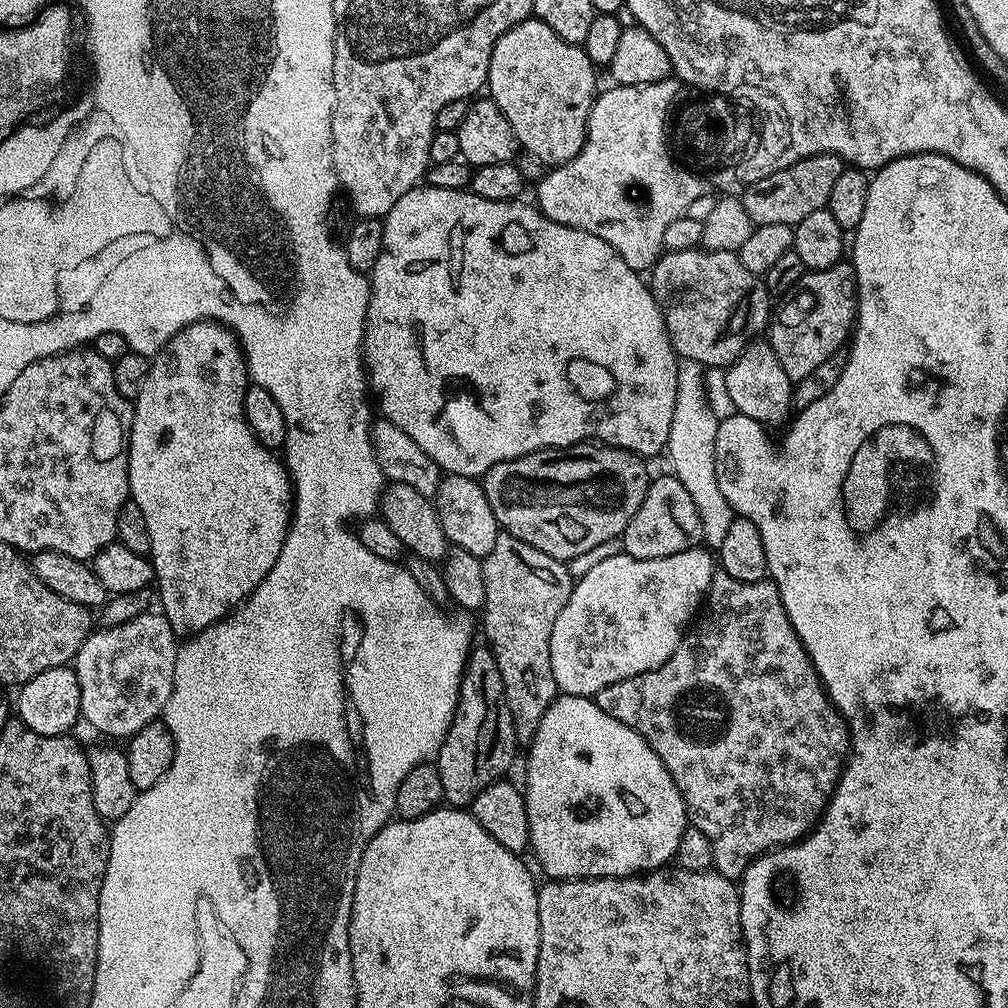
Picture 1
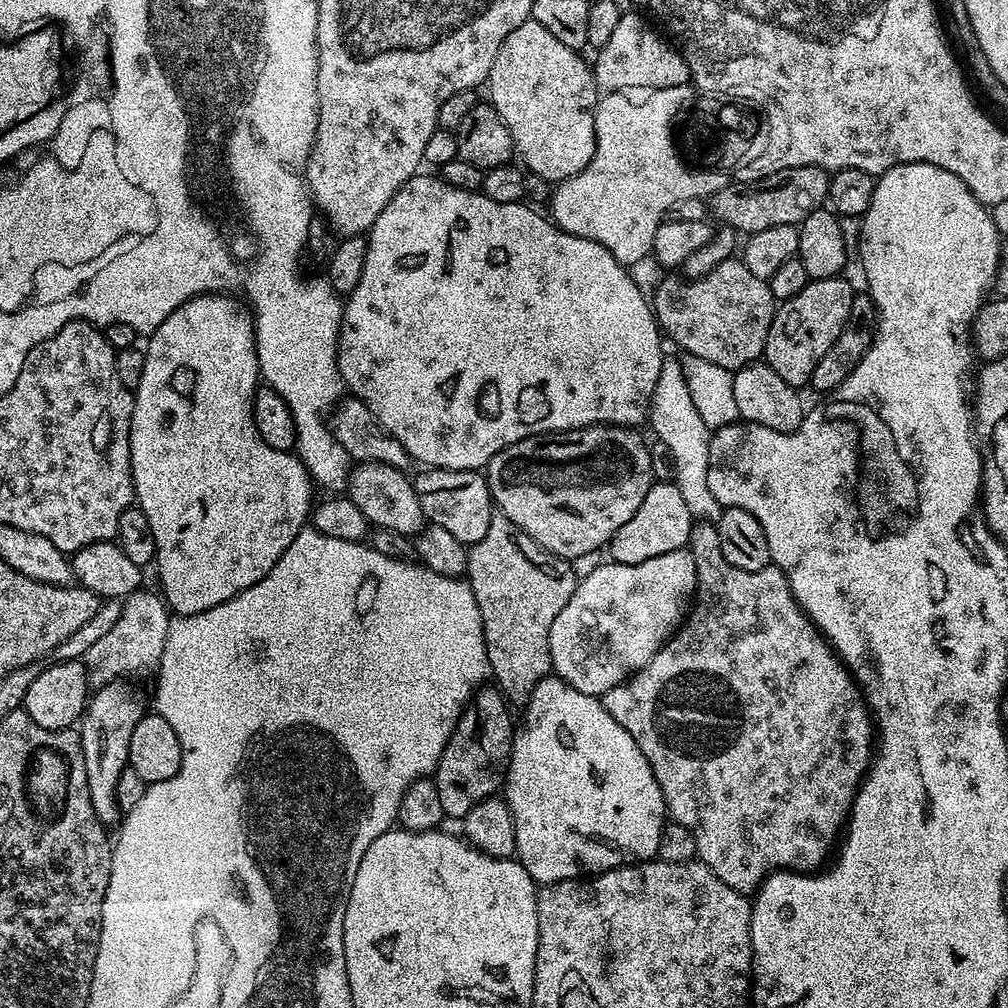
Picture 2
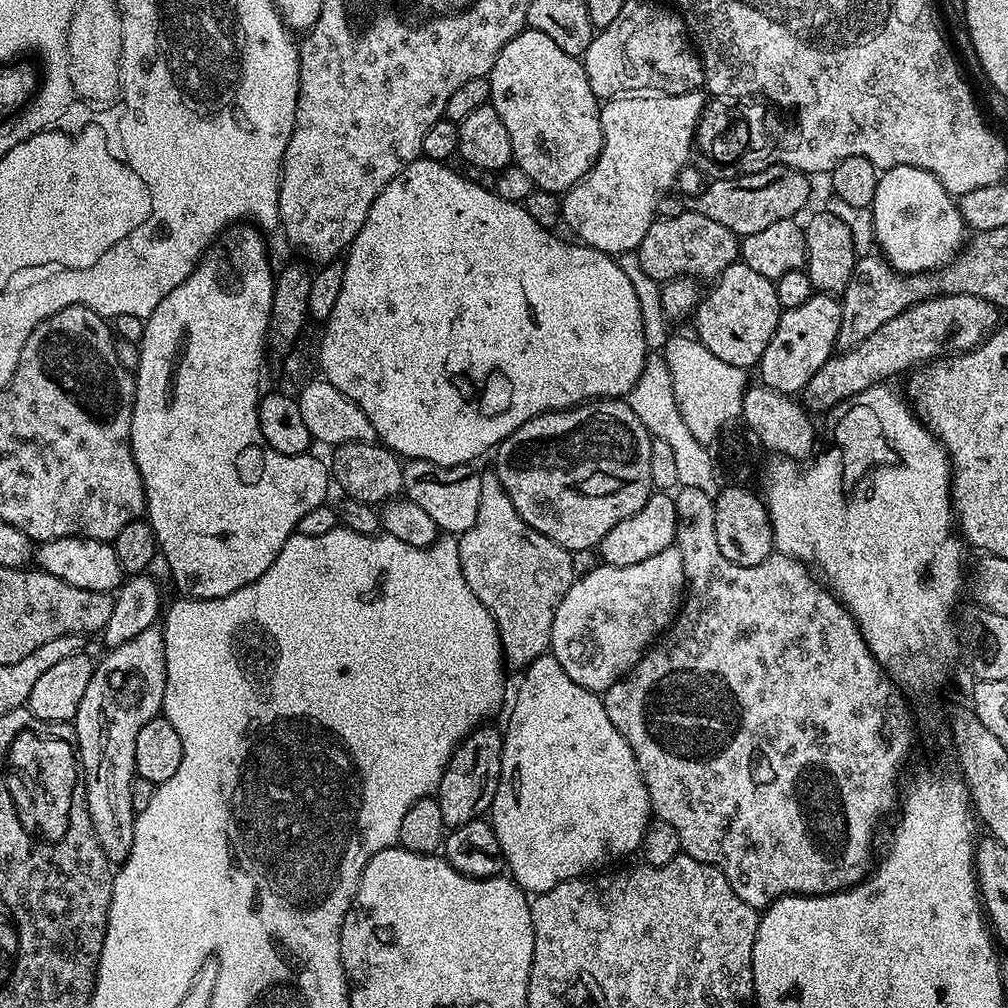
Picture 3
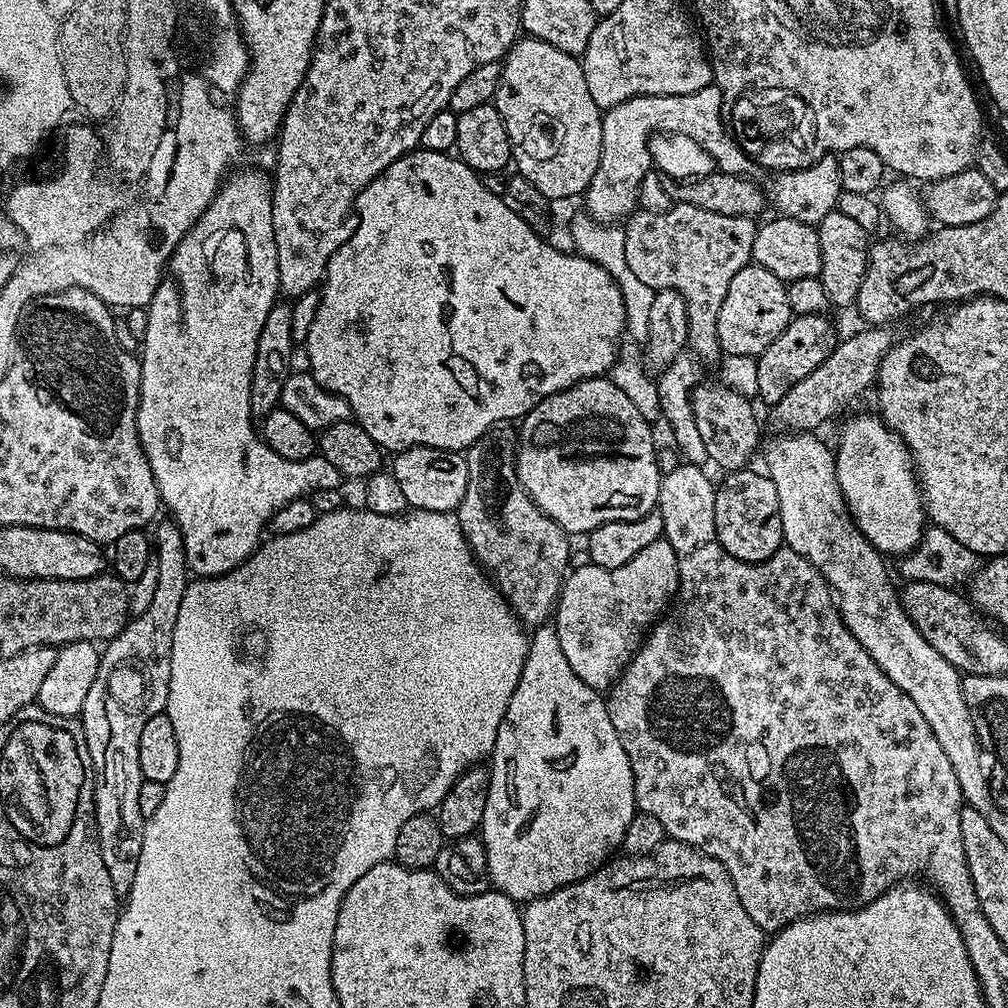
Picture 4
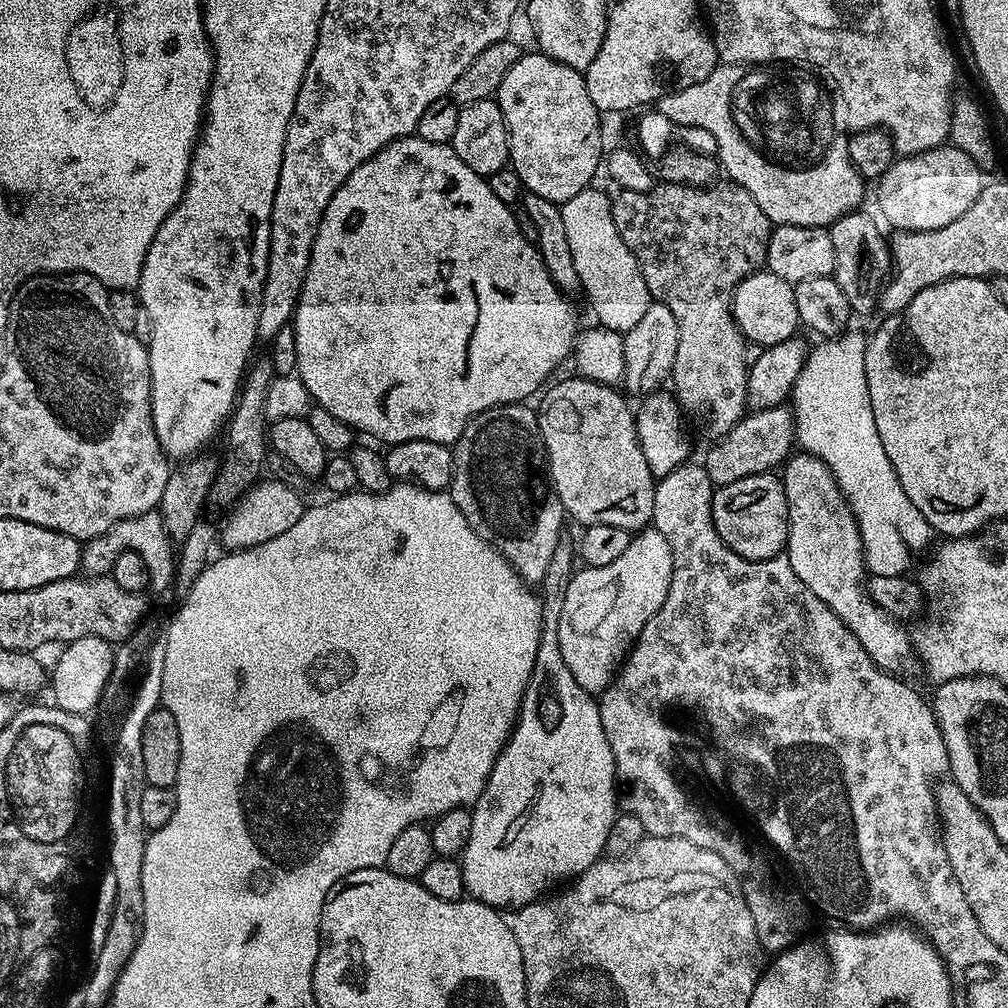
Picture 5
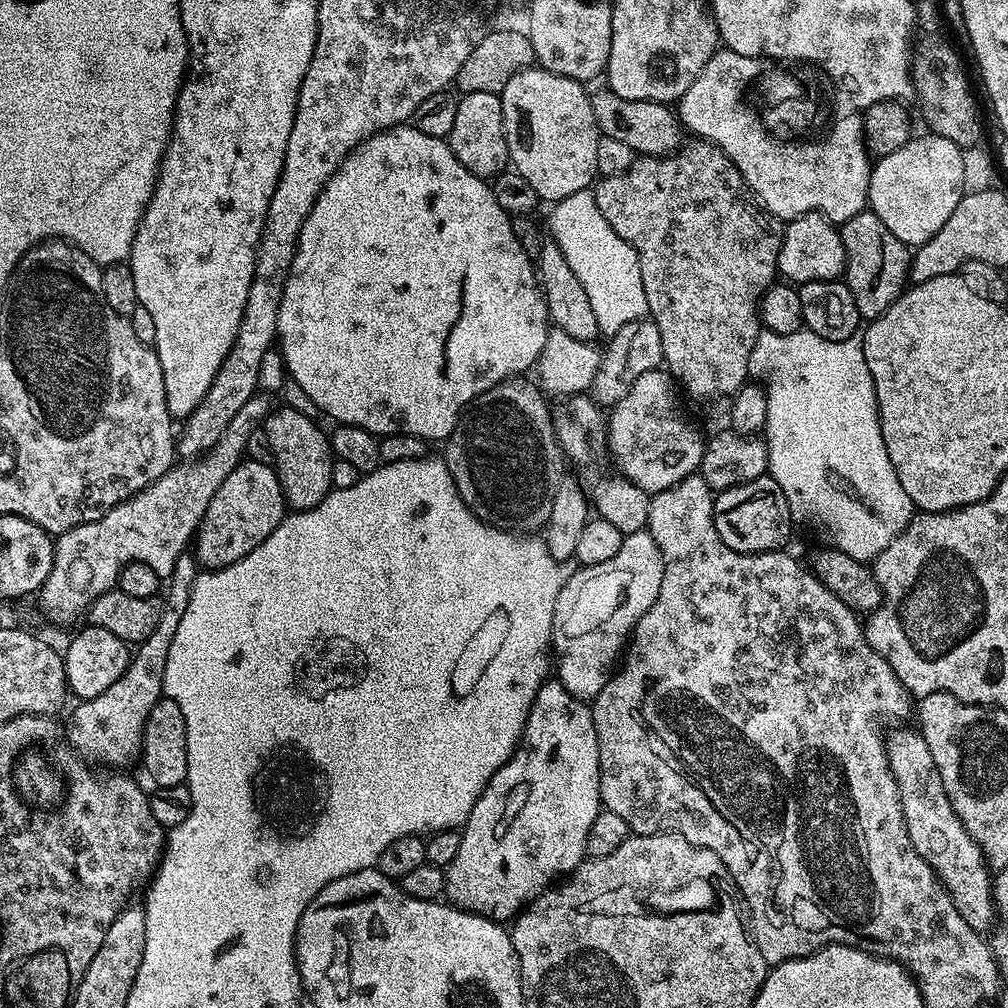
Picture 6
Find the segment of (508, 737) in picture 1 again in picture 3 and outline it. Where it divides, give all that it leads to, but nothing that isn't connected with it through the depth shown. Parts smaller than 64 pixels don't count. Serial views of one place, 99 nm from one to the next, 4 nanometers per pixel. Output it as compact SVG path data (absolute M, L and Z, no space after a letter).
M488 726L474 728L452 752L451 760L435 790L442 820L447 829L451 830L465 825L466 822L479 819L491 809L501 774L503 735L499 729L484 727Z

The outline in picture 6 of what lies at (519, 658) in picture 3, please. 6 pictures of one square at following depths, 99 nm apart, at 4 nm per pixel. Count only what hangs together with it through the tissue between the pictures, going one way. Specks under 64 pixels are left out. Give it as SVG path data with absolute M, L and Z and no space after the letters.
M513 378L504 380L498 386L486 390L461 412L460 421L457 422L452 433L448 435L448 439L443 441L442 444L442 448L444 448L444 453L442 453L444 465L447 466L454 478L462 502L466 502L468 509L480 520L483 520L485 524L490 524L493 528L503 528L504 531L513 534L536 534L543 529L544 524L550 518L550 510L554 506L554 494L566 476L566 473L564 473L566 457L560 450L560 443L556 437L556 428L552 425L552 408L550 404L544 401L545 393L535 383L533 384L528 381L528 378Z

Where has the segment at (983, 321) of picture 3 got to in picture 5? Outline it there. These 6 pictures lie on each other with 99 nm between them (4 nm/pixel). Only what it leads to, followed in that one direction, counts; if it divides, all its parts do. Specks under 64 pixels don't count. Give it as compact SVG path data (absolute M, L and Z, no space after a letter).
M781 406L770 410L749 411L744 419L713 444L716 445L702 457L704 469L706 474L710 474L713 485L738 482L738 478L750 478L754 474L779 469L796 444L796 418L793 409Z

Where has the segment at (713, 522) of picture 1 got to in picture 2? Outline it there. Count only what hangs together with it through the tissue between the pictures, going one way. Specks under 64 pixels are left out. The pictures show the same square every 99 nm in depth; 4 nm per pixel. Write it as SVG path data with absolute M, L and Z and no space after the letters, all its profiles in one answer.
M665 359L662 374L658 374L658 386L654 386L650 405L651 424L657 438L668 447L668 452L672 455L672 464L676 467L674 482L678 490L682 490L682 498L686 498L686 506L690 506L693 517L704 522L719 521L722 505L716 501L714 494L710 494L710 485L706 483L710 429L694 406L690 386L679 359Z

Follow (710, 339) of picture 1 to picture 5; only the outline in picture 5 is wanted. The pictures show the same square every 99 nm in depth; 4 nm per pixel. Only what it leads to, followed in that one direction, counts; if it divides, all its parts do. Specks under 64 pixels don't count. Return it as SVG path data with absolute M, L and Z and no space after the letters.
M761 270L752 272L736 287L732 299L732 317L749 345L767 346L786 342L797 335L796 328L801 327L798 318L798 306L794 303L793 284L778 274Z

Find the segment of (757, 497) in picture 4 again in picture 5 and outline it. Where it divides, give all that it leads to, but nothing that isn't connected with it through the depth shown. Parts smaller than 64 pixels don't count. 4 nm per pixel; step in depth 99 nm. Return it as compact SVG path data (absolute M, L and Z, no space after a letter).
M772 472L719 485L712 494L712 517L722 542L742 558L769 560L787 549L788 499L783 479Z

